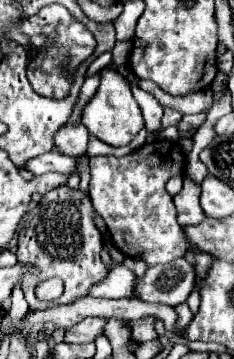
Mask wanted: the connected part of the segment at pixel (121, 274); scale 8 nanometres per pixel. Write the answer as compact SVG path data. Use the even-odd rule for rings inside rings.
M118 266L118 268L110 270L104 284L100 282L98 286L92 288L90 296L98 296L98 298L132 298L134 296L134 280L136 280L136 274L132 270L128 270L126 266Z

